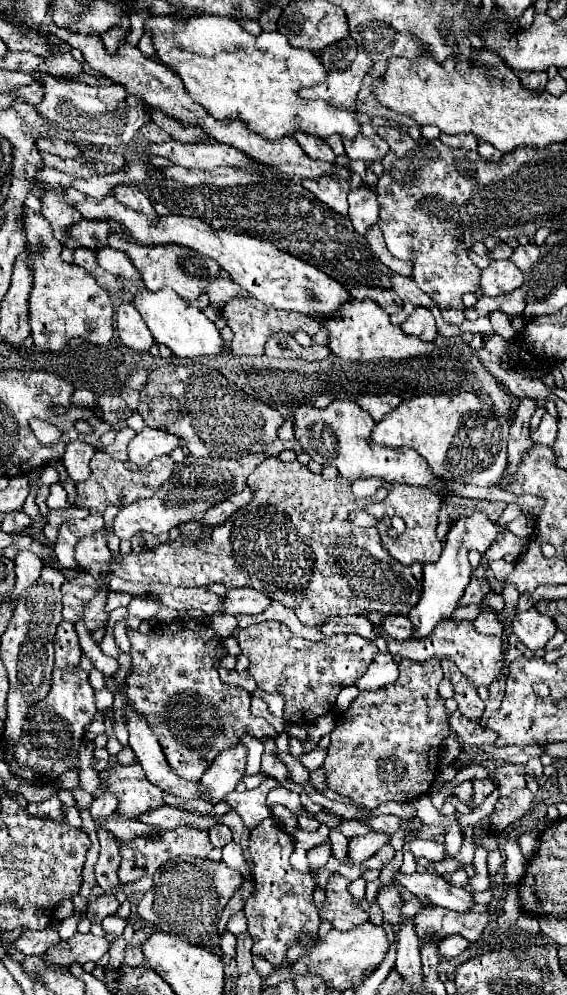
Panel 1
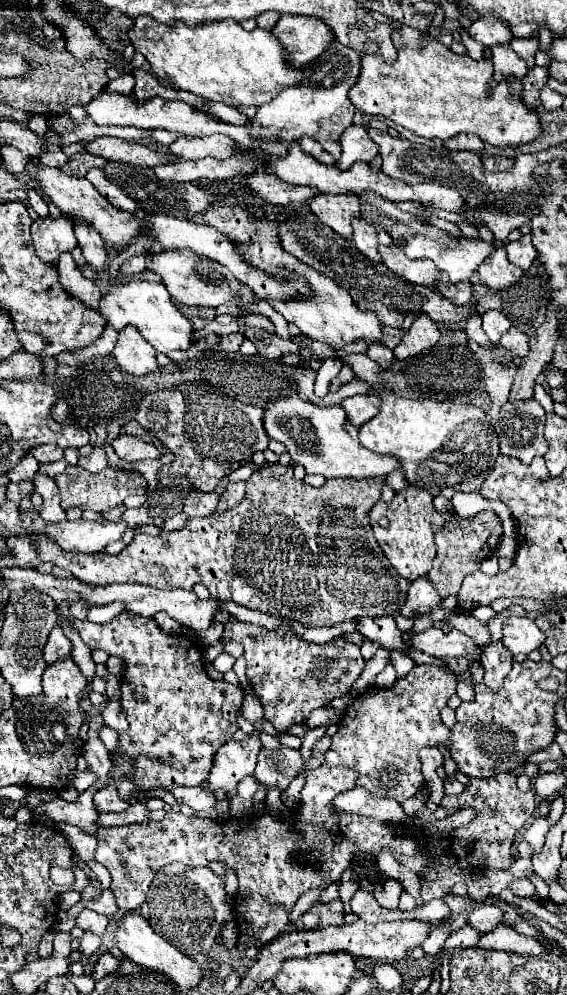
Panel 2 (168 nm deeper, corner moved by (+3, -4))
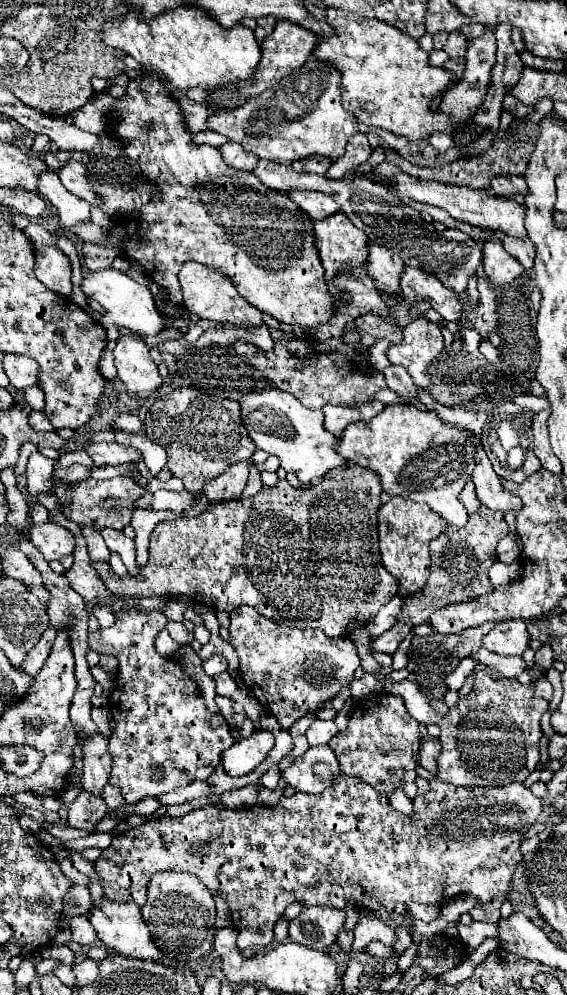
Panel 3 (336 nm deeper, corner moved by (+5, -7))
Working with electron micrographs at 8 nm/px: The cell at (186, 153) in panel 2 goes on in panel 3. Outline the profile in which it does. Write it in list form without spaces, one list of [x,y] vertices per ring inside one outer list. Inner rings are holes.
[[[228,142],[228,144],[220,146],[220,154],[222,154],[226,164],[230,164],[230,166],[234,166],[238,170],[252,172],[254,166],[258,164],[258,156],[250,154],[250,152],[244,152],[242,146],[238,146],[236,142]]]

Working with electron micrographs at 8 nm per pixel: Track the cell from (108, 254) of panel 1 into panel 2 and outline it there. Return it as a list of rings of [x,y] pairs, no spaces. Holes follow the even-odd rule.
[[[74,221],[74,231],[76,231],[76,237],[78,237],[78,245],[82,249],[82,255],[84,259],[88,261],[88,265],[94,269],[94,271],[104,271],[108,265],[108,249],[104,245],[104,241],[100,239],[100,235],[86,223],[86,221]]]

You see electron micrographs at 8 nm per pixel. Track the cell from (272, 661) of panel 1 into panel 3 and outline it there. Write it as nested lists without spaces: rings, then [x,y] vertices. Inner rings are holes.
[[[238,606],[232,614],[230,624],[230,644],[240,656],[240,672],[242,680],[248,686],[250,694],[266,708],[270,714],[278,718],[282,728],[290,728],[298,718],[302,718],[306,712],[316,710],[326,700],[332,700],[342,688],[346,688],[352,678],[354,670],[360,666],[360,658],[356,652],[356,646],[348,636],[340,638],[328,638],[322,634],[322,630],[298,630],[288,628],[282,624],[276,624],[264,616],[260,616],[252,606]]]

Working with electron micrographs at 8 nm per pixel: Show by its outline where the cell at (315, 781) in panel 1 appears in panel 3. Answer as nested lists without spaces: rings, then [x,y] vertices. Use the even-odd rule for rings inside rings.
[[[342,776],[342,778],[336,778],[334,786],[330,786],[328,790],[324,790],[322,794],[302,794],[302,792],[296,792],[294,796],[290,798],[280,798],[280,802],[276,806],[264,806],[264,804],[254,804],[250,808],[228,808],[224,806],[222,802],[216,802],[216,804],[208,804],[204,808],[198,808],[194,812],[188,812],[180,818],[172,818],[172,816],[164,816],[164,818],[158,818],[154,822],[144,822],[136,828],[130,828],[122,834],[118,834],[112,844],[102,852],[102,856],[98,858],[98,862],[94,864],[98,876],[100,876],[100,884],[104,888],[104,896],[110,898],[110,900],[116,900],[116,902],[128,902],[128,900],[134,900],[136,904],[144,906],[146,902],[146,886],[152,878],[154,872],[162,872],[162,870],[182,870],[182,872],[192,872],[194,876],[198,876],[204,886],[208,890],[212,890],[212,894],[220,894],[228,908],[230,908],[230,920],[232,920],[232,926],[238,930],[238,948],[244,950],[248,946],[270,946],[272,944],[272,938],[274,938],[274,924],[276,920],[282,916],[284,908],[288,904],[294,904],[294,902],[300,902],[304,908],[310,908],[310,906],[328,906],[328,908],[338,908],[338,910],[346,910],[346,906],[356,906],[356,908],[366,908],[374,914],[392,914],[394,912],[394,906],[398,902],[424,902],[424,904],[434,904],[434,906],[440,906],[444,900],[448,898],[454,898],[454,896],[460,896],[460,894],[468,894],[468,896],[474,896],[480,904],[484,902],[490,902],[494,896],[498,894],[504,894],[508,890],[508,884],[510,884],[510,878],[514,874],[514,868],[516,864],[522,860],[522,854],[520,854],[520,844],[524,842],[526,838],[526,832],[530,830],[530,826],[536,822],[538,814],[542,812],[542,802],[538,796],[534,796],[528,788],[522,786],[522,782],[512,782],[510,786],[502,786],[502,788],[464,788],[464,786],[452,786],[448,782],[438,782],[436,778],[430,780],[430,792],[424,794],[424,796],[416,796],[412,802],[414,802],[414,814],[410,816],[404,816],[404,814],[398,814],[390,804],[388,804],[388,798],[382,794],[382,792],[376,792],[372,786],[360,782],[358,778],[352,778],[352,776]]]

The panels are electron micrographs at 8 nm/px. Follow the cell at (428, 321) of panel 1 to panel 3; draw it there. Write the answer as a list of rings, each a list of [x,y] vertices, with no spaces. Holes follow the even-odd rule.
[[[416,318],[402,328],[402,336],[402,344],[388,348],[388,360],[404,366],[418,388],[428,388],[432,384],[428,368],[444,348],[442,330],[436,322]]]

